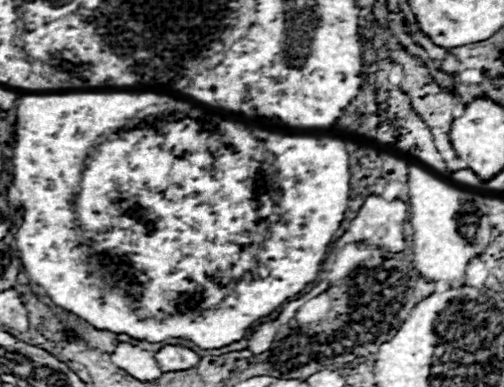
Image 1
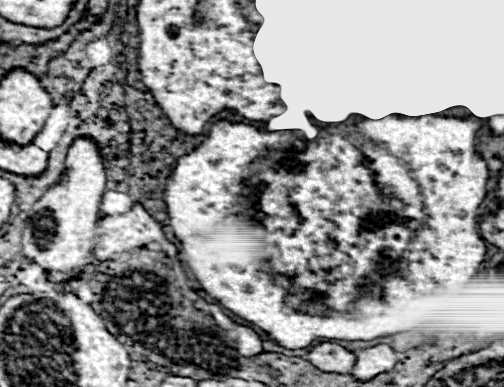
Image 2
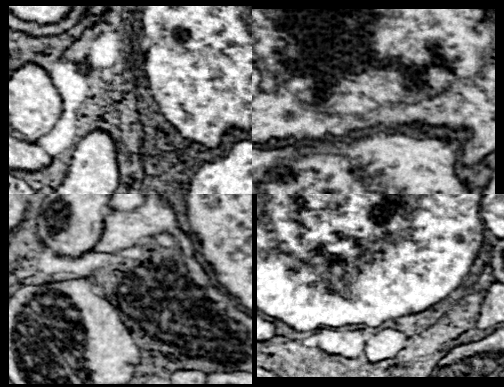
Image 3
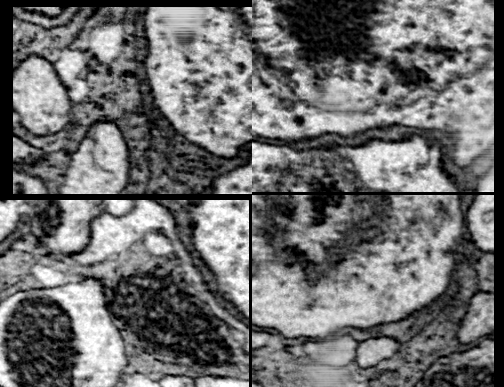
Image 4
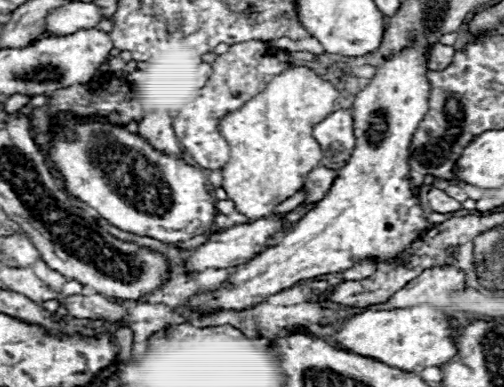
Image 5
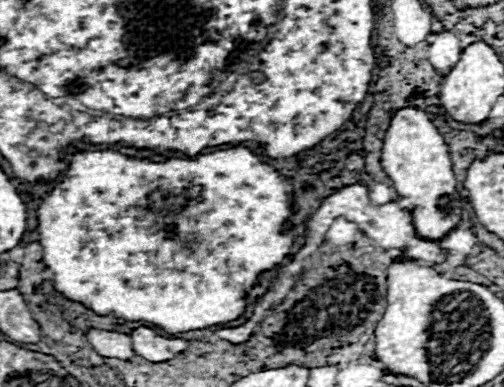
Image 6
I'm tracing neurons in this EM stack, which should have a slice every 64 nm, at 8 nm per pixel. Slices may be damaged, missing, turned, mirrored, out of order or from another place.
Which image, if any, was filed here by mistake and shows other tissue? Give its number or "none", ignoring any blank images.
5

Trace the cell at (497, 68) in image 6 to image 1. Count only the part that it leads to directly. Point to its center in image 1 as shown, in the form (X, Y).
(480, 137)

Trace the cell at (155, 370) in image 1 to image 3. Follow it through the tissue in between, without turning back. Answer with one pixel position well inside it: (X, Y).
(388, 343)

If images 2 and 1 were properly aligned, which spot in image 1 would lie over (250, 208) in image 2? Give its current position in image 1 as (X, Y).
(255, 197)

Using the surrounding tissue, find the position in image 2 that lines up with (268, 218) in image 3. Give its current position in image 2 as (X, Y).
(264, 229)

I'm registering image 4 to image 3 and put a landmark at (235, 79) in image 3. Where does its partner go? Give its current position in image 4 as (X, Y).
(239, 81)

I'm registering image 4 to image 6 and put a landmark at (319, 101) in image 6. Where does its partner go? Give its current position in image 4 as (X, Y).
(197, 108)

